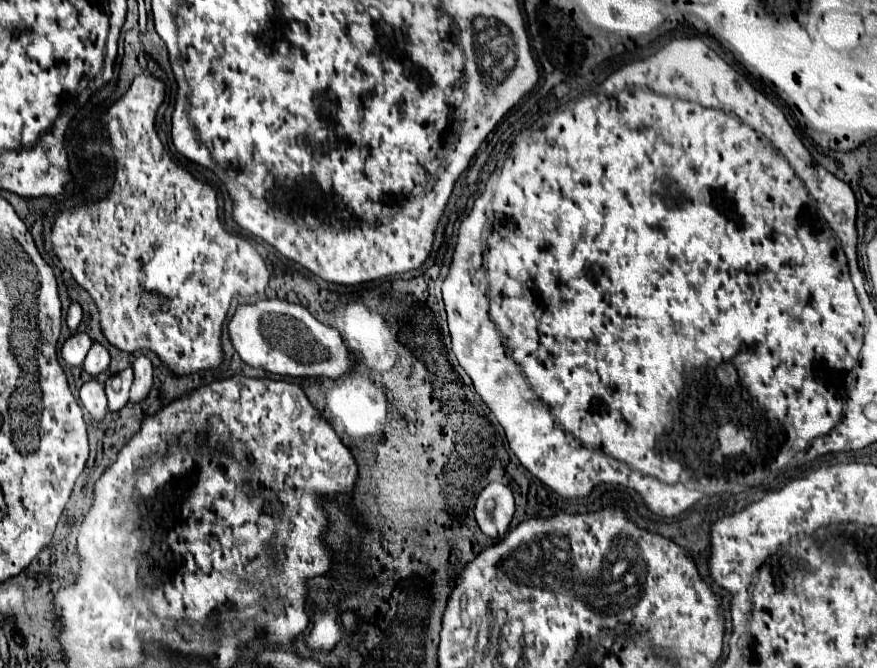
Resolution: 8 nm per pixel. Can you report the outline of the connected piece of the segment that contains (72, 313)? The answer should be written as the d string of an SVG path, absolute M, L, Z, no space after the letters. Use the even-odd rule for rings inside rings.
M71 303L69 307L69 313L67 313L67 327L71 331L75 331L81 323L81 317L83 317L83 311L81 311L81 305L79 303Z

